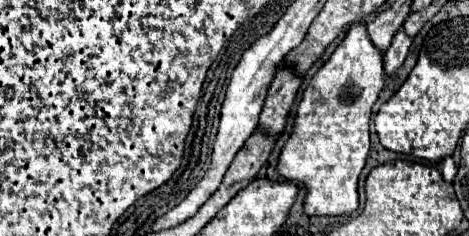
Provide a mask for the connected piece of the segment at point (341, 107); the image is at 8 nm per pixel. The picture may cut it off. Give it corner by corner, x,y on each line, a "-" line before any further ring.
355,24
333,56
319,68
297,108
293,134
285,142
277,172
307,186
305,212
343,216
359,206
357,182
369,156
369,116
385,82
383,52
373,46
367,26

